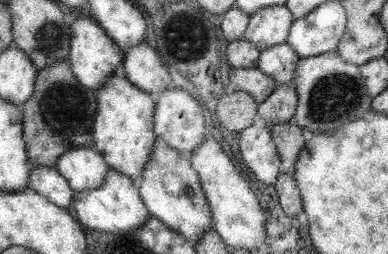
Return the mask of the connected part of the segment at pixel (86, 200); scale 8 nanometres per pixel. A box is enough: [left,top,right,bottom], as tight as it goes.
[71,169,150,235]

